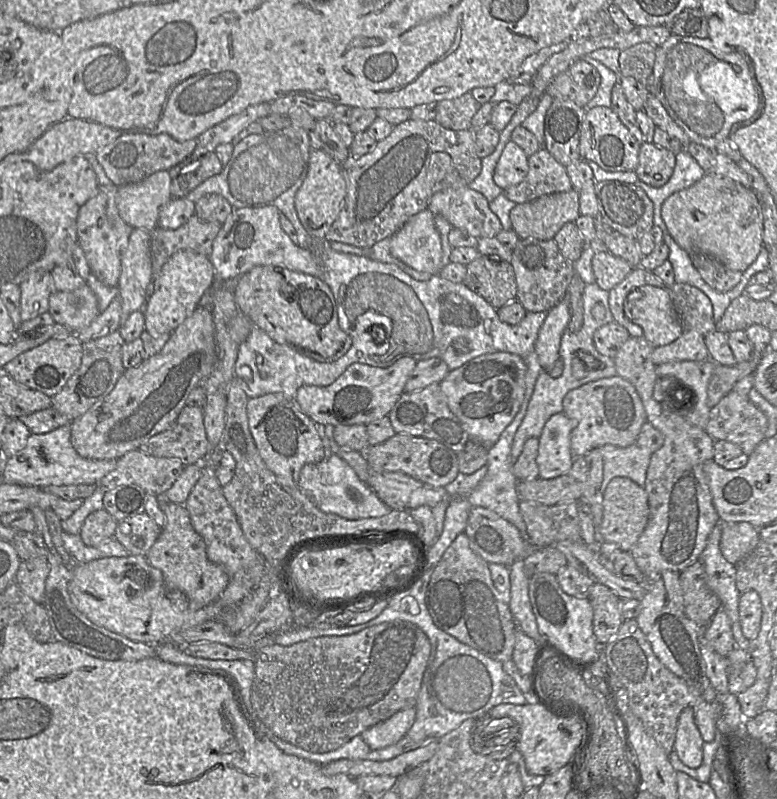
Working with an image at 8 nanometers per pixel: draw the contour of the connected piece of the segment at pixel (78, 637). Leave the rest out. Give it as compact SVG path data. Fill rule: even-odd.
M36 506L28 510L34 515L36 522L35 533L43 538L46 547L49 549L47 561L50 571L46 579L45 593L41 605L47 613L53 639L76 648L83 653L104 660L140 661L146 658L156 657L155 647L152 644L130 640L121 634L96 625L73 605L68 592L71 567L65 565L61 557L53 549L52 539L45 518L45 511Z

